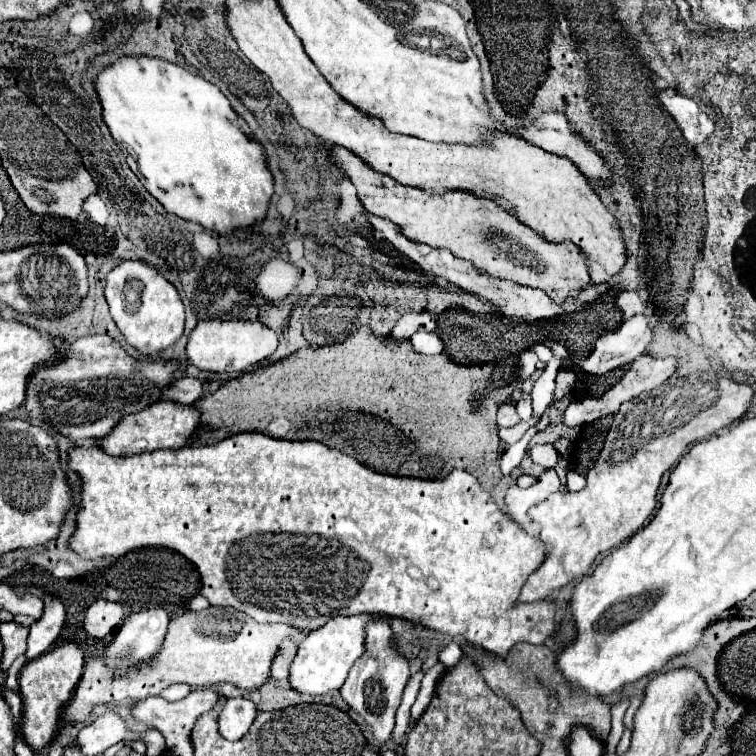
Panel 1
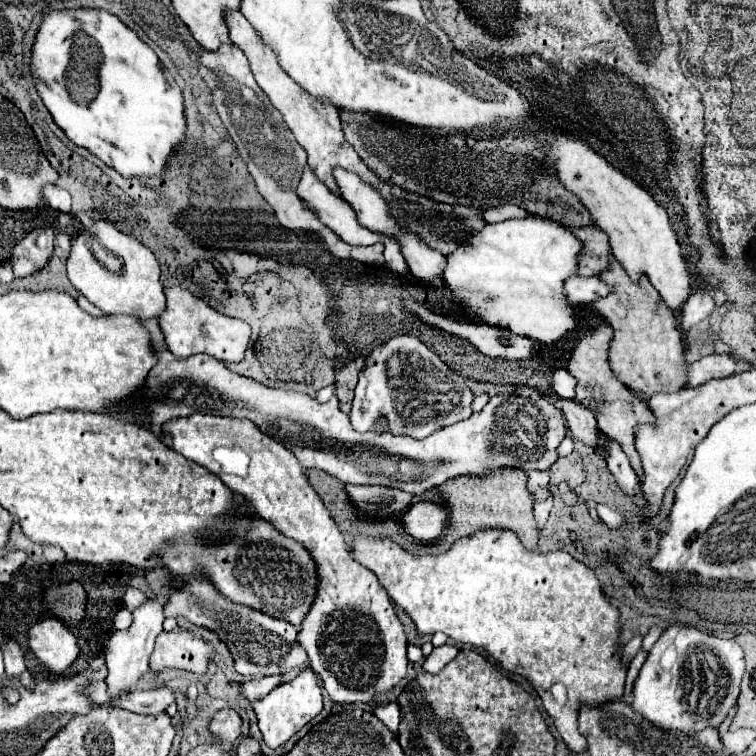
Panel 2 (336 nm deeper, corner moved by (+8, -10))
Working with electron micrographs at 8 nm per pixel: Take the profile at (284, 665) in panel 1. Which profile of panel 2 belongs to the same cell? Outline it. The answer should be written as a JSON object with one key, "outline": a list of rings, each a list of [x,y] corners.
{"outline":[[[197,576],[197,580],[187,582],[183,590],[175,592],[165,606],[165,616],[183,618],[195,626],[213,630],[227,644],[235,670],[247,678],[287,674],[307,664],[307,654],[297,642],[297,628],[293,624],[257,612],[255,608],[233,604],[233,600],[225,600],[225,596],[205,580],[205,576]]]}

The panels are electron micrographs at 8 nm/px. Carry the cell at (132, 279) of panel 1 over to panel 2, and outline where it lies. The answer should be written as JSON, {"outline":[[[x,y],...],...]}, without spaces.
{"outline":[[[95,220],[93,234],[83,230],[71,240],[67,274],[73,286],[105,314],[129,314],[147,320],[157,318],[165,310],[165,294],[159,280],[161,270],[157,258],[139,240],[119,232],[105,220]]]}

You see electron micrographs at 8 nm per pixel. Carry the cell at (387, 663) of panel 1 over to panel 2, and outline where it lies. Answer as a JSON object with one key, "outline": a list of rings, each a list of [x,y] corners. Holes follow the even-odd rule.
{"outline":[[[191,414],[171,420],[163,428],[173,450],[223,476],[223,482],[233,492],[243,494],[253,504],[257,516],[271,522],[283,536],[303,544],[309,556],[313,556],[319,578],[317,596],[301,622],[297,638],[331,700],[337,704],[371,704],[377,696],[393,690],[407,676],[409,664],[403,624],[377,576],[351,556],[351,546],[309,484],[297,458],[249,420]],[[219,446],[241,448],[251,458],[247,476],[229,474],[221,468],[213,458],[213,450]]]}

